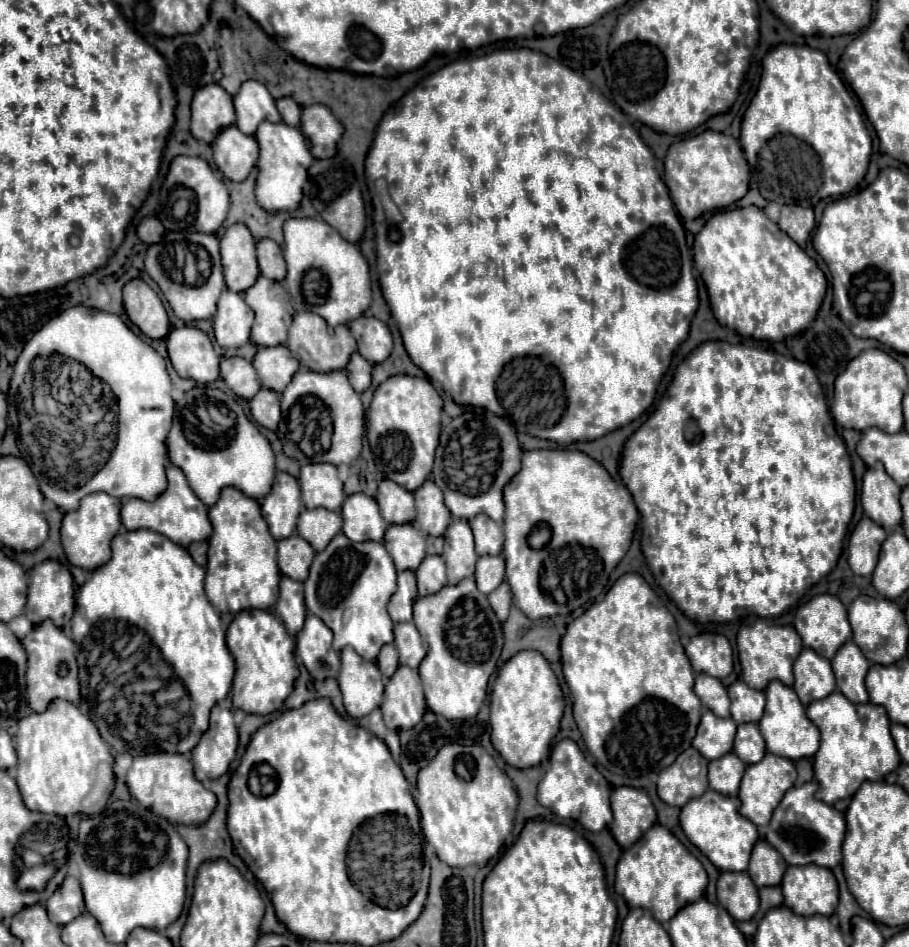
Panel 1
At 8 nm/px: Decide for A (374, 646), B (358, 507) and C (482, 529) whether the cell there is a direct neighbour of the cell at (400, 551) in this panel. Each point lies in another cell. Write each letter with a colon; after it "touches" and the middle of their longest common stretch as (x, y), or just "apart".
A: touches (390, 557)
B: touches (384, 533)
C: apart

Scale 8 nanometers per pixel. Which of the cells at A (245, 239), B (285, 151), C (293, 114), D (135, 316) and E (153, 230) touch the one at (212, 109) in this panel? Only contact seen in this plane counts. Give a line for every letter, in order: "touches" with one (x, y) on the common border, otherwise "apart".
A: apart
B: apart
C: apart
D: apart
E: apart

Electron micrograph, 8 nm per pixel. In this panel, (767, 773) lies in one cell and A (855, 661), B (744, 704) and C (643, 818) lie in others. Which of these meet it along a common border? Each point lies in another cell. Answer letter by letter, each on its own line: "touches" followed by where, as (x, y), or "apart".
A: apart
B: apart
C: apart

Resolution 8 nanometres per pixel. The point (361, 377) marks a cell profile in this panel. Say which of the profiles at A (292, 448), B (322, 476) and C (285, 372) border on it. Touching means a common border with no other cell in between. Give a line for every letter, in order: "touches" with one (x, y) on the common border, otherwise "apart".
A: touches (350, 382)
B: apart
C: apart

